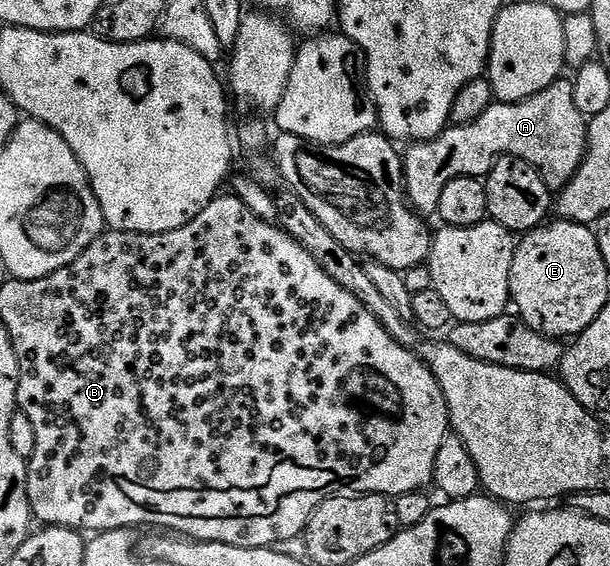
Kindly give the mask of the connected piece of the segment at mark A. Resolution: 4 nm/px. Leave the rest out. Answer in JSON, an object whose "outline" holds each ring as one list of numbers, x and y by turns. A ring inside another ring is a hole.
{"outline":[[560,79,553,82,545,91,517,103,500,101,492,103,489,111,481,115,472,125,451,125,431,141,417,141,406,150,403,158,403,180,405,192,412,209,420,215,434,214,441,203,441,191,458,177,486,178,500,157,520,157,532,165,545,179,552,191,560,191,573,179,581,167,587,153,588,118,575,102,575,87,570,80]]}

